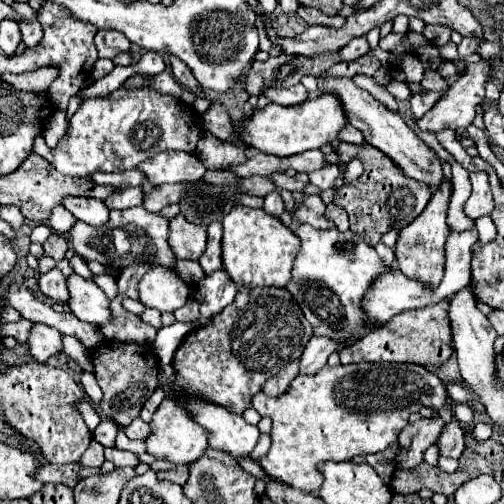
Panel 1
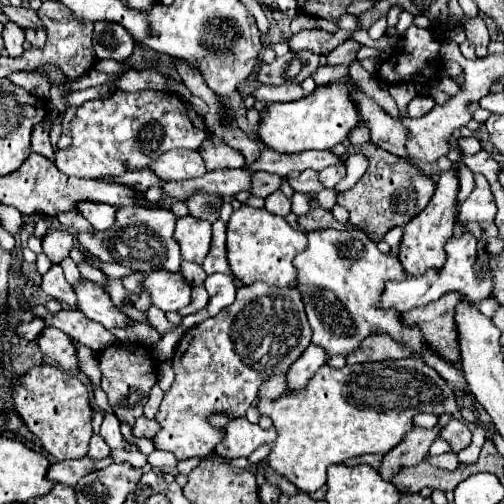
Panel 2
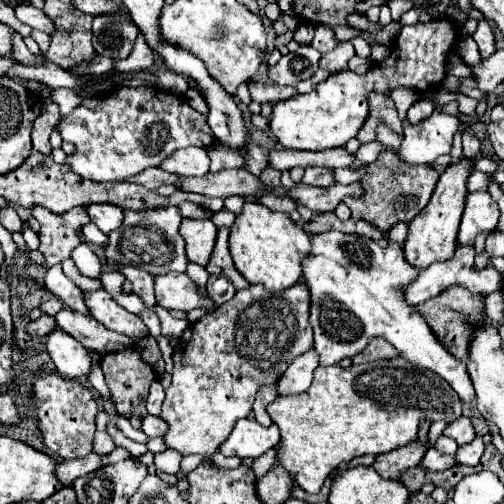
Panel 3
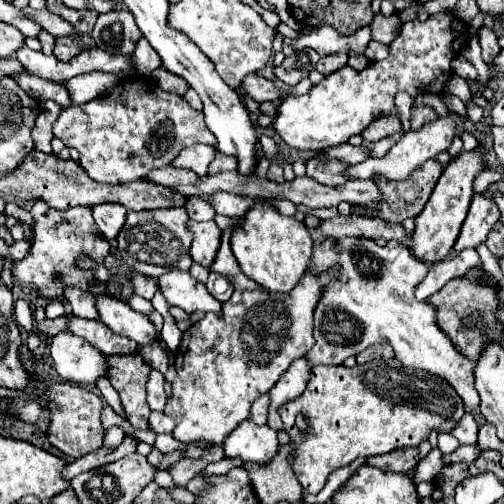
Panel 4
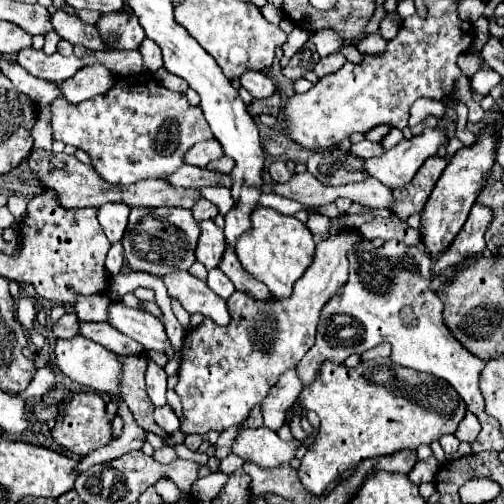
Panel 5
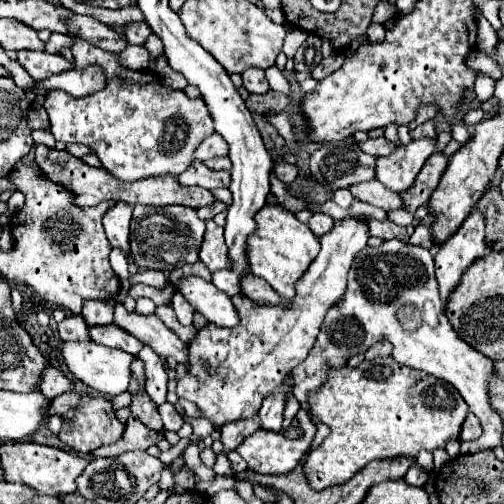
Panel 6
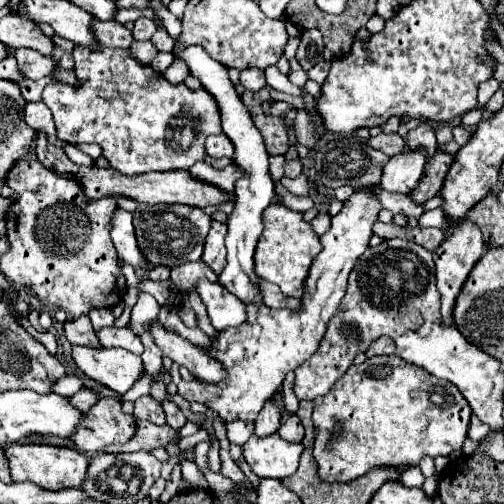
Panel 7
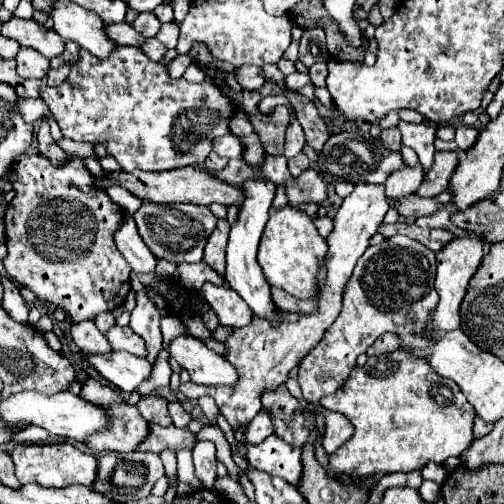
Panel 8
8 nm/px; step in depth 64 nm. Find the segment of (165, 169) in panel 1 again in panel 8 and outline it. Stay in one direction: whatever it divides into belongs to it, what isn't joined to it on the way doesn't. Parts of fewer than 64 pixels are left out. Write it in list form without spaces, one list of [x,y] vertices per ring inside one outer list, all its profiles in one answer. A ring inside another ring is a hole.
[[[230,134],[212,138],[212,150],[214,150],[218,156],[242,158],[242,144],[240,144],[240,138],[230,136]]]

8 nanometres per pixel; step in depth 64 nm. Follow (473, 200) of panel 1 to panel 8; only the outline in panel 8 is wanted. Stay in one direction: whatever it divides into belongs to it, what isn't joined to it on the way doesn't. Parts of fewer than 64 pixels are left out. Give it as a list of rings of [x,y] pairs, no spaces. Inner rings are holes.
[[[468,232],[464,238],[454,238],[450,240],[438,254],[438,274],[436,274],[436,292],[440,294],[440,304],[436,312],[432,314],[432,328],[440,330],[454,330],[460,328],[460,300],[464,298],[464,292],[468,288],[468,280],[480,266],[480,260],[484,256],[484,244],[482,238],[474,232]]]

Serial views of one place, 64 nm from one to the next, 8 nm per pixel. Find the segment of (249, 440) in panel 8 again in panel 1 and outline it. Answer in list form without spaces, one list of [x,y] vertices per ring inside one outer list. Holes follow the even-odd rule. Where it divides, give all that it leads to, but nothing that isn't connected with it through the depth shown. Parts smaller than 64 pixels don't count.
[[[312,336],[300,358],[300,372],[316,374],[322,366],[326,366],[328,356],[332,352],[336,352],[338,348],[340,348],[340,342],[336,342],[336,340],[330,340],[326,336]]]

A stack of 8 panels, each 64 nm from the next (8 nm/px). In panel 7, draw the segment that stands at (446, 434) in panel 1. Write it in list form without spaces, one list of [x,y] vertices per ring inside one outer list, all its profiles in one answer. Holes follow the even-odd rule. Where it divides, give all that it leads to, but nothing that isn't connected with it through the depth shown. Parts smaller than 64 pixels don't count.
[[[474,414],[470,418],[470,426],[468,426],[468,438],[474,442],[480,442],[484,436],[488,434],[488,426],[484,422],[480,422]]]

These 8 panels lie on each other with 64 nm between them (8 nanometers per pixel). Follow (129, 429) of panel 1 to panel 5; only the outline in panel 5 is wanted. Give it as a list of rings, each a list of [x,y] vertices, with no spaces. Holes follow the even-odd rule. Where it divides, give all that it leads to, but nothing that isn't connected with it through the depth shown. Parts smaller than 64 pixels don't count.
[[[166,404],[164,408],[156,408],[154,410],[154,422],[164,430],[164,432],[168,432],[168,434],[172,434],[172,432],[176,432],[178,430],[178,422],[180,420],[176,420],[176,414],[172,412],[172,408]]]

